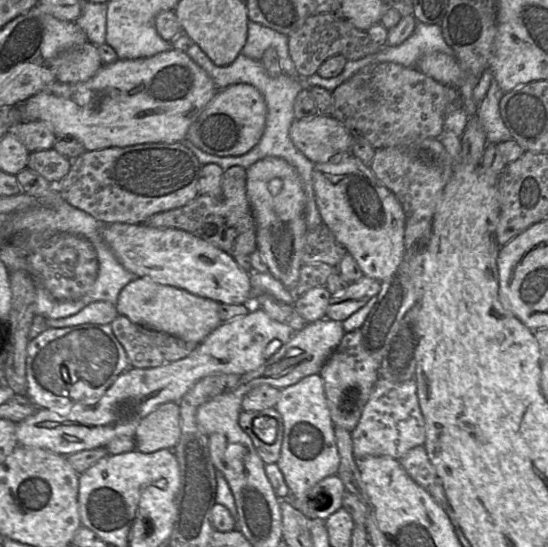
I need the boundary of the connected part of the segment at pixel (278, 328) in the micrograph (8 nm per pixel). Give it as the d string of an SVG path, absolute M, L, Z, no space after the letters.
M261 308L244 316L221 323L186 357L153 368L129 367L106 390L95 405L85 406L75 403L69 411L58 412L52 409L38 408L26 419L17 423L16 436L21 446L42 448L69 456L78 451L105 447L116 437L134 437L136 429L143 418L159 405L178 402L183 395L201 378L214 373L238 374L240 376L259 368L279 348L295 334L286 324L270 318Z

